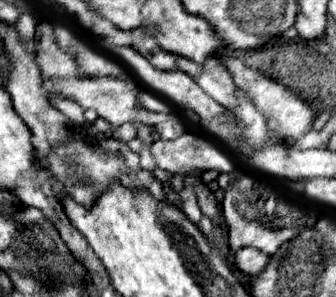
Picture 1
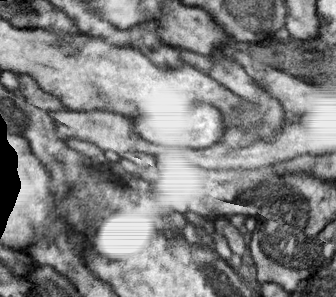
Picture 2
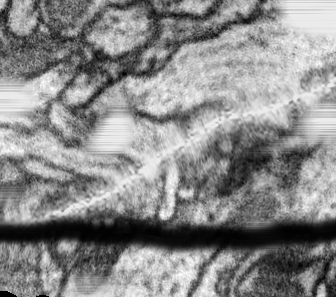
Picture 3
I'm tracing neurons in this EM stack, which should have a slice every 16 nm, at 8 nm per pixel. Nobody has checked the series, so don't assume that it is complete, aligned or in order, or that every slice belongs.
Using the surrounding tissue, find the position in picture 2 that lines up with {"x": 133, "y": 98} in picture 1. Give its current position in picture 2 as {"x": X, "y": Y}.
{"x": 125, "y": 129}

